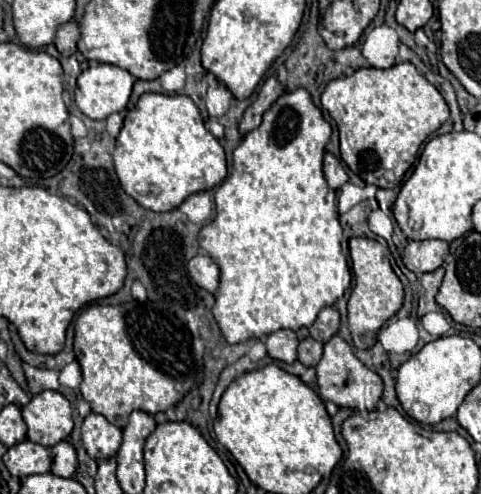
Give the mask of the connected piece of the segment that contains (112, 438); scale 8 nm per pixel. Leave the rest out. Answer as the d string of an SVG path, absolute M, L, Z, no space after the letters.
M90 412L82 424L82 442L94 460L106 460L114 456L122 444L122 430L110 424L102 414Z

